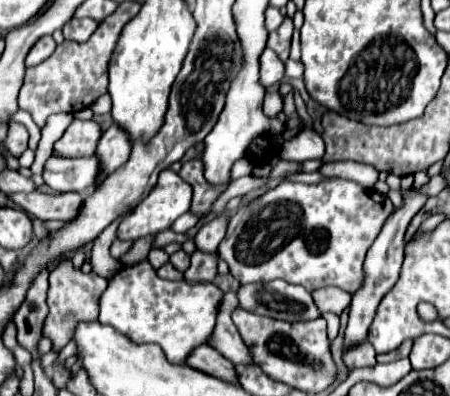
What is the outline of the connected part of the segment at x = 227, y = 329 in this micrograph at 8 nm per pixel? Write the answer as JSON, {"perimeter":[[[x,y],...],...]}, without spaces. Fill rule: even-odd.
{"perimeter":[[[227,293],[225,299],[221,301],[221,309],[217,315],[217,327],[215,327],[215,333],[209,345],[215,347],[223,357],[227,357],[235,365],[253,365],[249,347],[243,343],[239,331],[233,329],[233,321],[231,321],[233,309],[237,309],[235,293]]]}

